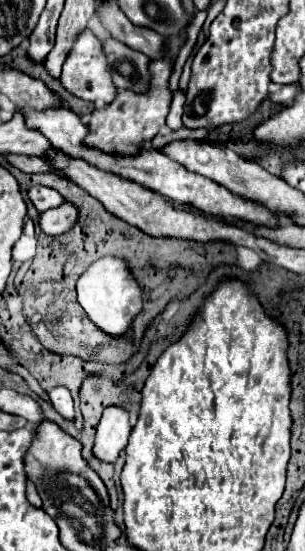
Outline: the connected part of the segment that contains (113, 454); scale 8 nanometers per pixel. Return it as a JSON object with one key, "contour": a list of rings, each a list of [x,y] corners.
{"contour":[[[107,406],[97,426],[93,454],[103,462],[115,462],[117,456],[127,446],[129,432],[131,432],[131,424],[127,410],[121,406]]]}

